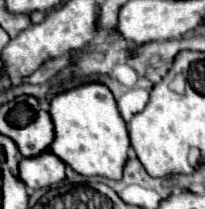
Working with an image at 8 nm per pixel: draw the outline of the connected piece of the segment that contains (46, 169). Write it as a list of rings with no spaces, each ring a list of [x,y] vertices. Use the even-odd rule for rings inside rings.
[[[51,151],[39,153],[37,157],[21,159],[19,175],[31,189],[41,189],[65,179],[65,163]]]

